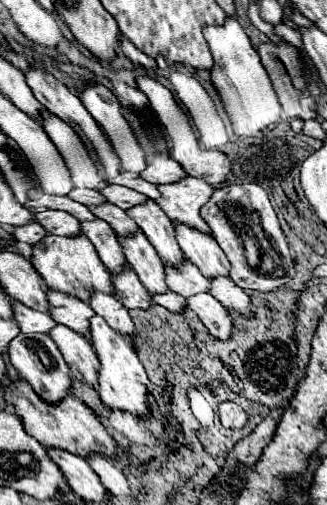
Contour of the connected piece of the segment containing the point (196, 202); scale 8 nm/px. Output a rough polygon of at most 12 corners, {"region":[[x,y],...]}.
{"region":[[200,178],[158,186],[172,222],[210,234],[200,208],[214,188]]}

